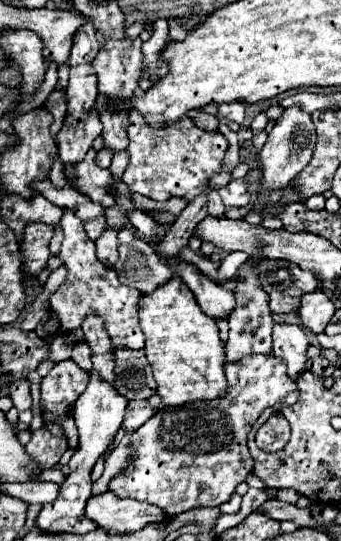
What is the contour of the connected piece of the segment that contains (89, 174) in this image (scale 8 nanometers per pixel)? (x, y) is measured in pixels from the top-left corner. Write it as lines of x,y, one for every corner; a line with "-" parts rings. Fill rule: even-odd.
89,151
87,157
73,167
71,177
75,181
75,187
81,189
81,193
85,193
87,197
91,197
91,201
103,207
113,207
115,197
107,193
107,187
111,185
111,173
95,165
95,153
97,151

